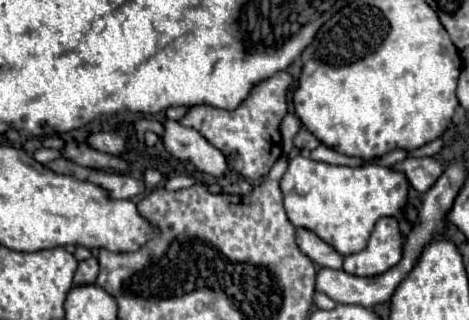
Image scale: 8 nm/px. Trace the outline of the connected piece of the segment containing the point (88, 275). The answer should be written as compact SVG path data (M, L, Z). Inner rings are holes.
M90 257L88 261L82 261L76 269L76 275L74 275L74 285L92 285L96 283L96 277L98 277L98 261L94 257Z

